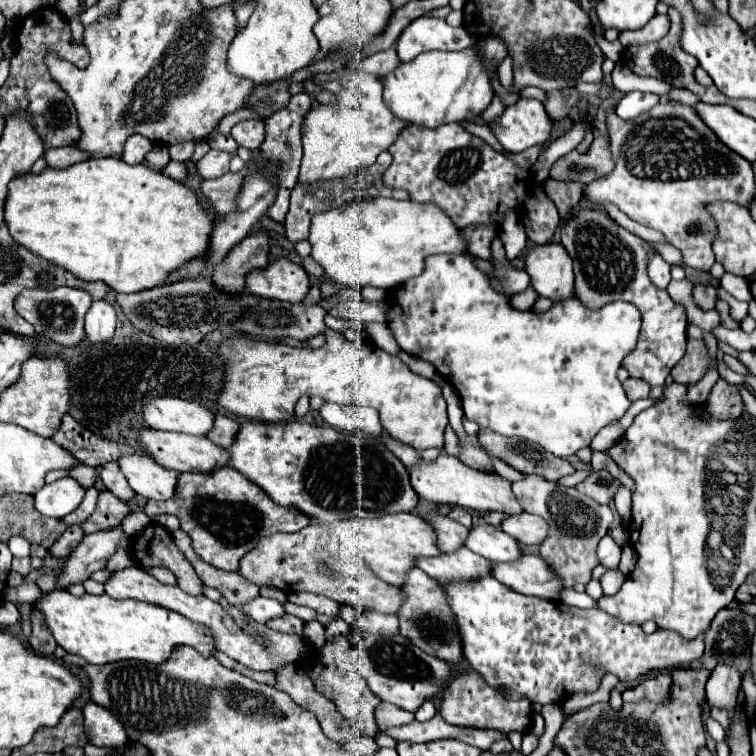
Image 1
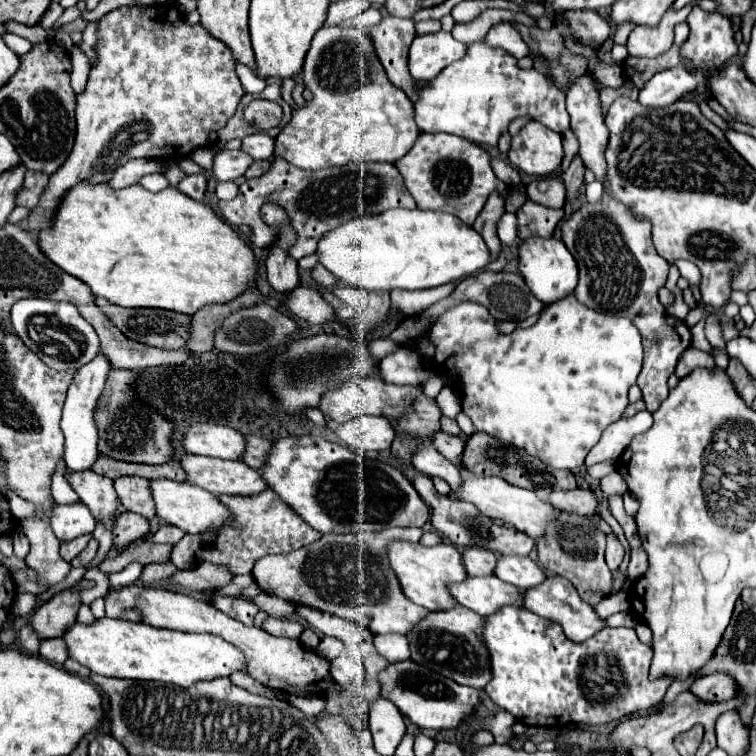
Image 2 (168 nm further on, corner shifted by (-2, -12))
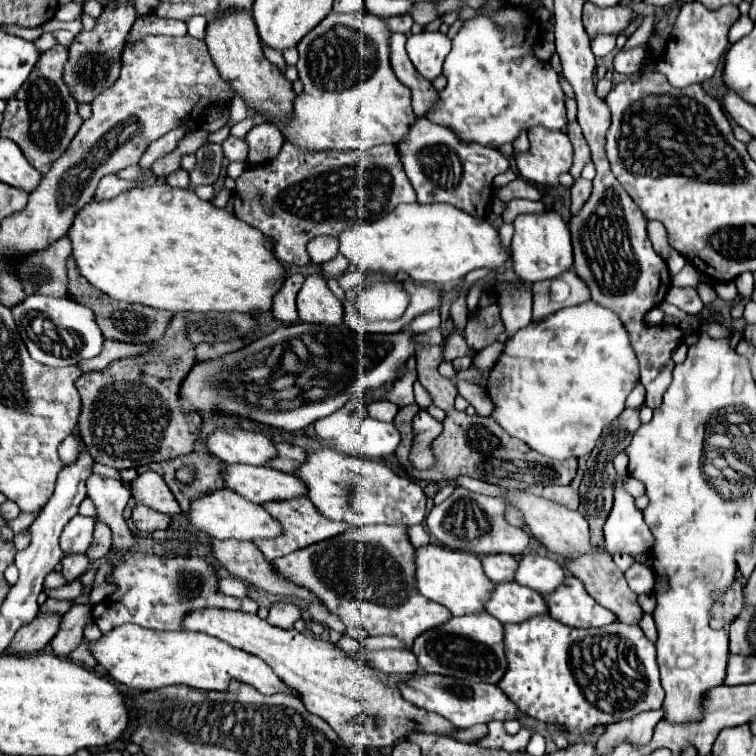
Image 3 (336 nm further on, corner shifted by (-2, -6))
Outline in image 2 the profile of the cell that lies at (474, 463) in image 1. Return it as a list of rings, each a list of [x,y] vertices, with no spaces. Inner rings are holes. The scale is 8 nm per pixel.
[[[441,430],[441,432],[435,432],[435,434],[433,434],[433,446],[435,446],[449,462],[453,462],[455,466],[459,466],[461,450],[465,448],[465,442],[463,442],[461,436],[451,436],[451,434],[445,434],[443,430]]]

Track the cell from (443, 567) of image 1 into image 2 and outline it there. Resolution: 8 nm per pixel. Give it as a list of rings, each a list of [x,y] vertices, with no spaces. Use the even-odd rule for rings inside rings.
[[[469,576],[465,582],[453,584],[451,594],[459,600],[459,604],[481,616],[491,616],[503,606],[523,606],[521,590],[499,580],[497,576]]]

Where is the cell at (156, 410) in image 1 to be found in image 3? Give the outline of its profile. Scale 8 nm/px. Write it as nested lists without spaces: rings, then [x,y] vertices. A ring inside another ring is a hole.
[[[217,428],[207,436],[207,448],[227,464],[265,466],[275,458],[271,440],[263,434],[241,428]]]

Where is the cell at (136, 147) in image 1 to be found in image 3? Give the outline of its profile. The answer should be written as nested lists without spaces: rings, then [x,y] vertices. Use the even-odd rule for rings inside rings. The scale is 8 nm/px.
[[[107,174],[105,178],[101,178],[95,196],[103,198],[103,200],[109,200],[109,198],[115,198],[117,194],[121,194],[121,192],[125,192],[129,188],[131,188],[131,182],[119,178],[117,174]]]

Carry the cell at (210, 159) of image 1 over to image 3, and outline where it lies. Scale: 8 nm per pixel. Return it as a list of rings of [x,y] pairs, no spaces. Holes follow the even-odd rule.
[[[229,136],[223,142],[223,154],[225,154],[225,158],[229,162],[245,162],[245,158],[247,158],[247,144],[245,144],[245,140]]]

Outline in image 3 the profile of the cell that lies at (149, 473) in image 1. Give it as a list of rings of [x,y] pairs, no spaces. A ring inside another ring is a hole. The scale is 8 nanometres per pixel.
[[[217,488],[209,494],[193,498],[191,506],[189,506],[189,514],[183,514],[183,518],[195,530],[201,530],[217,540],[225,540],[225,538],[255,540],[255,538],[275,538],[281,534],[279,522],[275,518],[271,518],[259,504],[249,502],[243,496],[239,496],[227,488]]]

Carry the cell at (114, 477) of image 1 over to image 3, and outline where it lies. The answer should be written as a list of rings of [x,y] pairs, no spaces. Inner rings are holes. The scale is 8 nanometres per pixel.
[[[145,472],[139,478],[131,480],[129,490],[131,490],[131,498],[137,504],[145,504],[157,512],[171,516],[181,510],[175,496],[171,494],[167,484],[163,482],[163,478],[155,472]]]

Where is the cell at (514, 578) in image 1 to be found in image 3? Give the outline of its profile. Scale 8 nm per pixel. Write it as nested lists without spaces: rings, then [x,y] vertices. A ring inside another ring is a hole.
[[[567,576],[565,582],[553,590],[553,594],[545,594],[543,598],[549,608],[549,616],[573,628],[605,626],[617,618],[607,608],[599,606],[587,594],[585,586],[573,576]]]

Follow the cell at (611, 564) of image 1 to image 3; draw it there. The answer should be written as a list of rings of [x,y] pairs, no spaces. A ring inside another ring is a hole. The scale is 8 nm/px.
[[[627,476],[619,478],[615,490],[615,504],[613,510],[603,526],[605,532],[605,550],[615,556],[619,552],[637,556],[645,554],[653,546],[653,536],[643,522],[641,510],[635,508],[635,500],[623,490],[623,482]]]

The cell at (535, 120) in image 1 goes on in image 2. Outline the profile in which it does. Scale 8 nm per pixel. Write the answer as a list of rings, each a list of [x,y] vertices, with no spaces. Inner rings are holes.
[[[527,122],[513,138],[509,162],[529,176],[551,176],[563,162],[561,134],[537,122]]]

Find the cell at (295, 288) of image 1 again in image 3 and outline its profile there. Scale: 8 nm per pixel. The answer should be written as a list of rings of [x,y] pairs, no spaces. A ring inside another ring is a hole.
[[[317,274],[307,276],[303,288],[297,294],[297,312],[303,322],[333,324],[343,322],[343,304],[327,288],[325,280]]]

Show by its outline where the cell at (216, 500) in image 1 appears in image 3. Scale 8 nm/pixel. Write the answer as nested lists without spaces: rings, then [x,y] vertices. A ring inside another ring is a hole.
[[[301,496],[301,498],[291,498],[291,500],[285,500],[285,502],[269,502],[269,504],[263,504],[263,508],[273,516],[277,518],[277,522],[281,522],[281,528],[283,528],[283,534],[279,534],[277,538],[271,538],[271,540],[261,540],[261,542],[253,542],[261,554],[267,558],[267,560],[273,560],[273,558],[279,558],[279,556],[285,556],[293,550],[299,550],[299,548],[305,548],[309,544],[315,544],[315,542],[321,542],[325,538],[331,538],[331,536],[337,536],[341,532],[345,532],[349,526],[345,522],[333,522],[321,514],[317,514],[315,506],[311,506],[309,498],[307,496]]]

